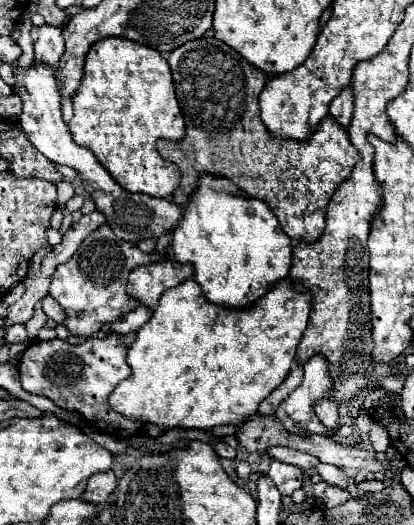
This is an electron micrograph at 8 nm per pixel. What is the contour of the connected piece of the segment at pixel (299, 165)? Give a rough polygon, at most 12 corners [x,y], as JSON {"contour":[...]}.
{"contour":[[214,37],[168,55],[184,141],[174,203],[200,175],[262,199],[314,243],[360,159],[328,115],[270,137],[268,77]]}

